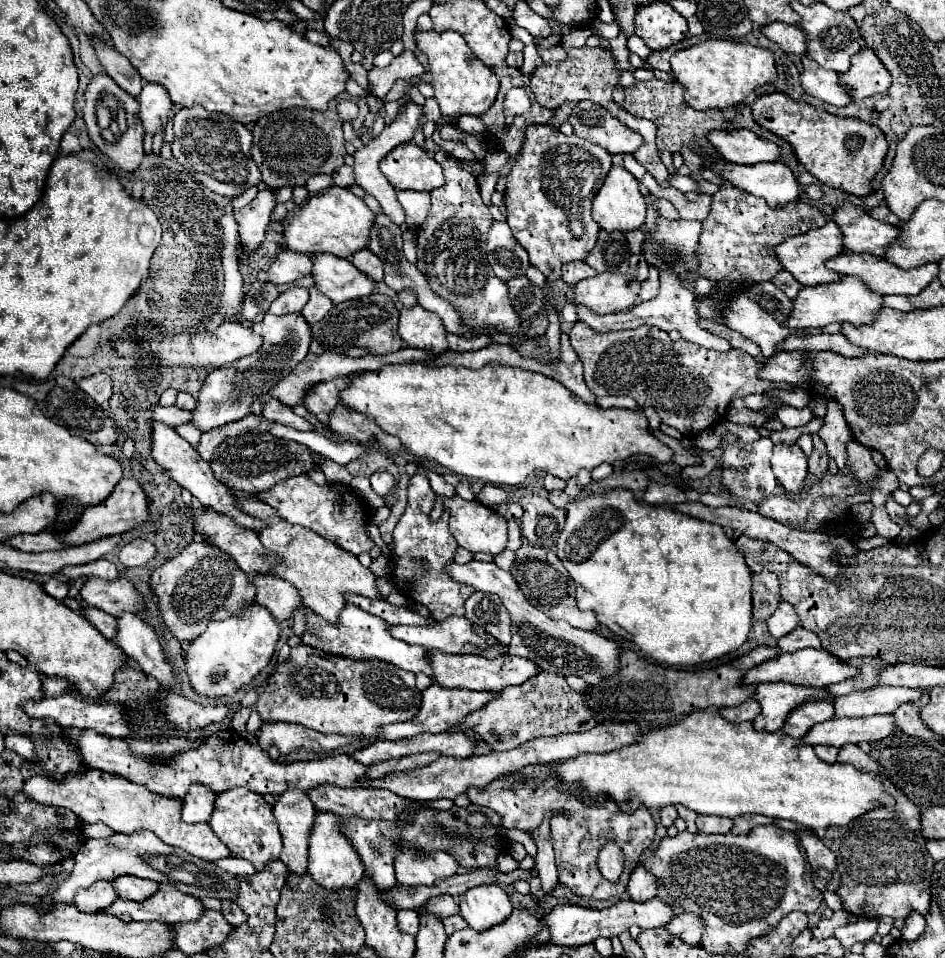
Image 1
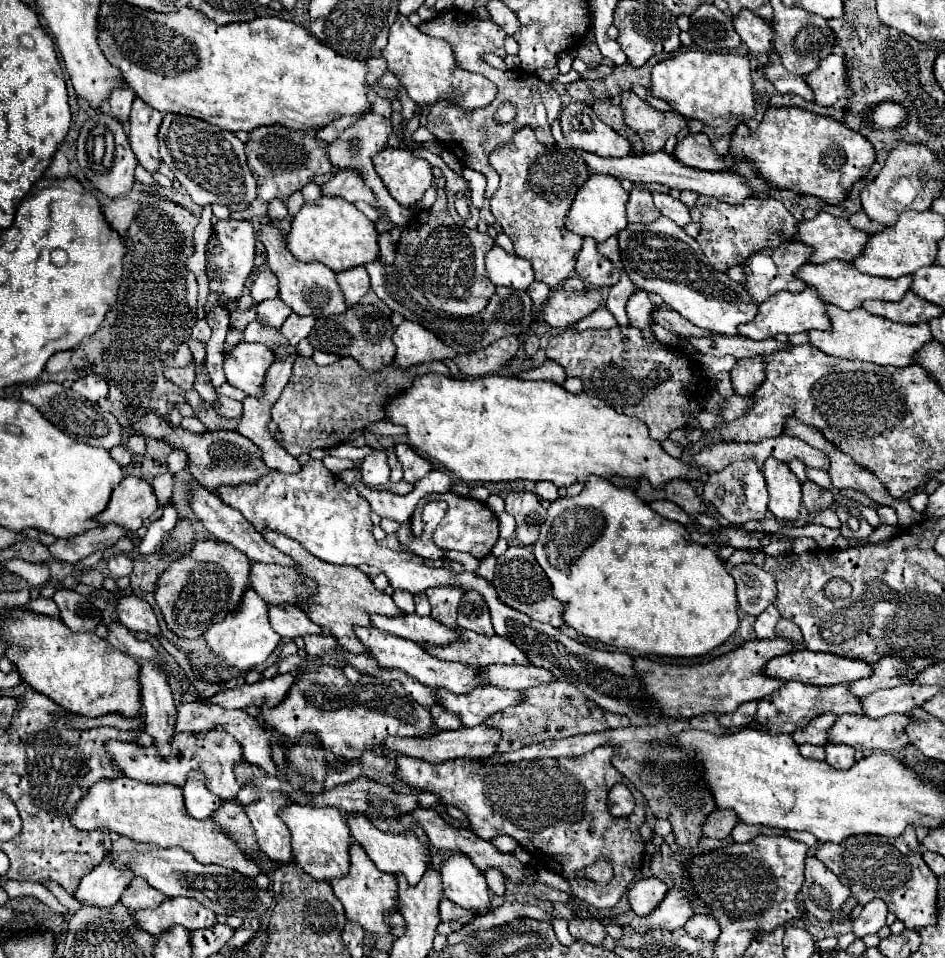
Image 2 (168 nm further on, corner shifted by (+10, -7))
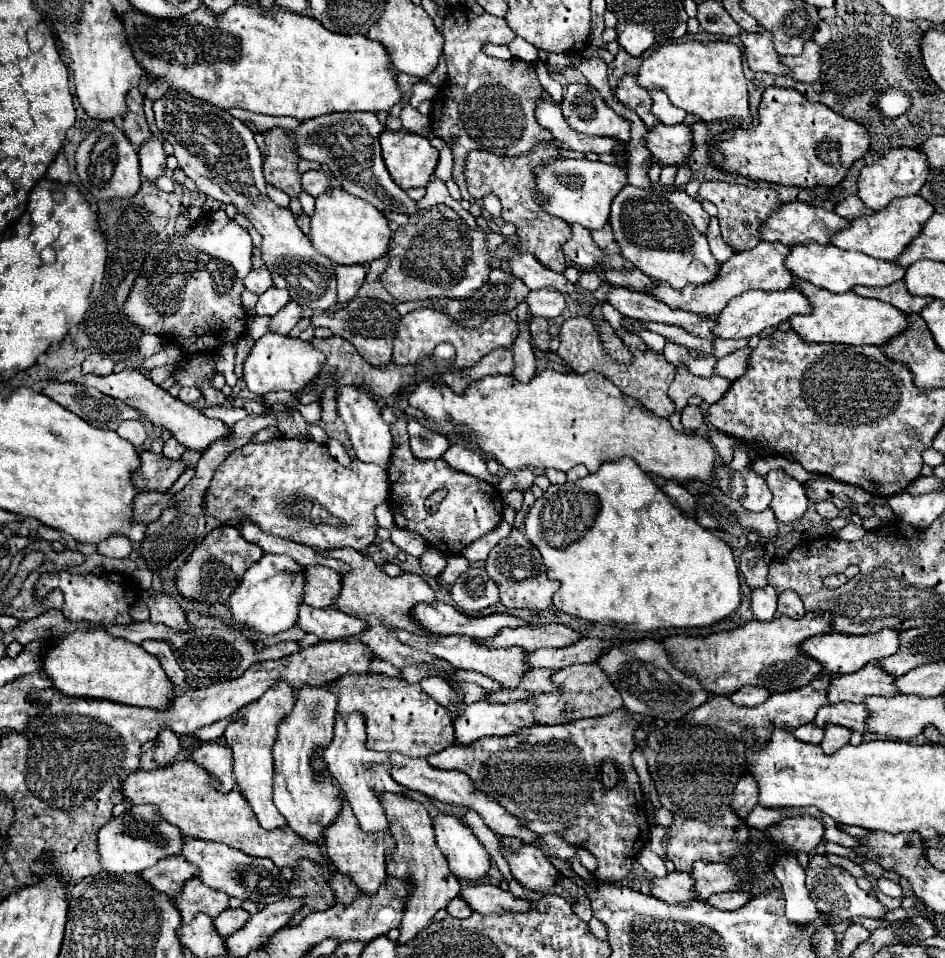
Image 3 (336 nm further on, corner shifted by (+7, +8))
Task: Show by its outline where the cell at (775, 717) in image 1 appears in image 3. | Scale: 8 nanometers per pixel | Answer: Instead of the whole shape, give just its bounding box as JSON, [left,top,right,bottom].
[828,661,898,703]

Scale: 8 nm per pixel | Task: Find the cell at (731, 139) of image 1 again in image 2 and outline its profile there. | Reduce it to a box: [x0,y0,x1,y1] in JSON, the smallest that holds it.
[673,132,729,170]

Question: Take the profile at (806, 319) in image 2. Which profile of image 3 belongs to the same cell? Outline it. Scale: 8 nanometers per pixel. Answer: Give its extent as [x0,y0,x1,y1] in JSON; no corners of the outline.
[712,287,810,339]

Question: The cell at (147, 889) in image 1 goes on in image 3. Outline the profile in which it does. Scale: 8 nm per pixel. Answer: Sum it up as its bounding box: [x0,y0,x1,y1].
[142,855,198,897]

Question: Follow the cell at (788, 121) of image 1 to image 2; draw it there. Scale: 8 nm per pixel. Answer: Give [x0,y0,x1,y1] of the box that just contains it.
[731,106,875,204]

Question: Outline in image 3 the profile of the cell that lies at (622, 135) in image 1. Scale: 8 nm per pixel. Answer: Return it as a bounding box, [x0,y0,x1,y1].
[562,85,630,143]

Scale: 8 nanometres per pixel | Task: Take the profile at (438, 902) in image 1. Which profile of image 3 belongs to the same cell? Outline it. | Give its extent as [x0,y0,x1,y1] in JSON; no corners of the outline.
[460,885,532,915]

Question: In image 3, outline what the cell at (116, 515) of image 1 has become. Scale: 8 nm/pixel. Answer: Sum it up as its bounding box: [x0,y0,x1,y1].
[134,451,186,491]

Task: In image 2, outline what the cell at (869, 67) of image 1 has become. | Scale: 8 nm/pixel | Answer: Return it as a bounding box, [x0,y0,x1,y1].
[805,54,853,106]

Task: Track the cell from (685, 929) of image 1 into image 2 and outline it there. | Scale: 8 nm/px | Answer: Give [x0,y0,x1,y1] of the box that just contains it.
[683,914,719,942]

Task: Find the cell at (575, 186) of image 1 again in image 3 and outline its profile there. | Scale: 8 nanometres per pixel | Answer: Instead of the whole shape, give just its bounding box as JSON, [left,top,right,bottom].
[466,145,570,273]

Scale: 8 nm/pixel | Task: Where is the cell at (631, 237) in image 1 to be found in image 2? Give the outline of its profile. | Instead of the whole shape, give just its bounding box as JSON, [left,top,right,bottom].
[597,236,623,268]

